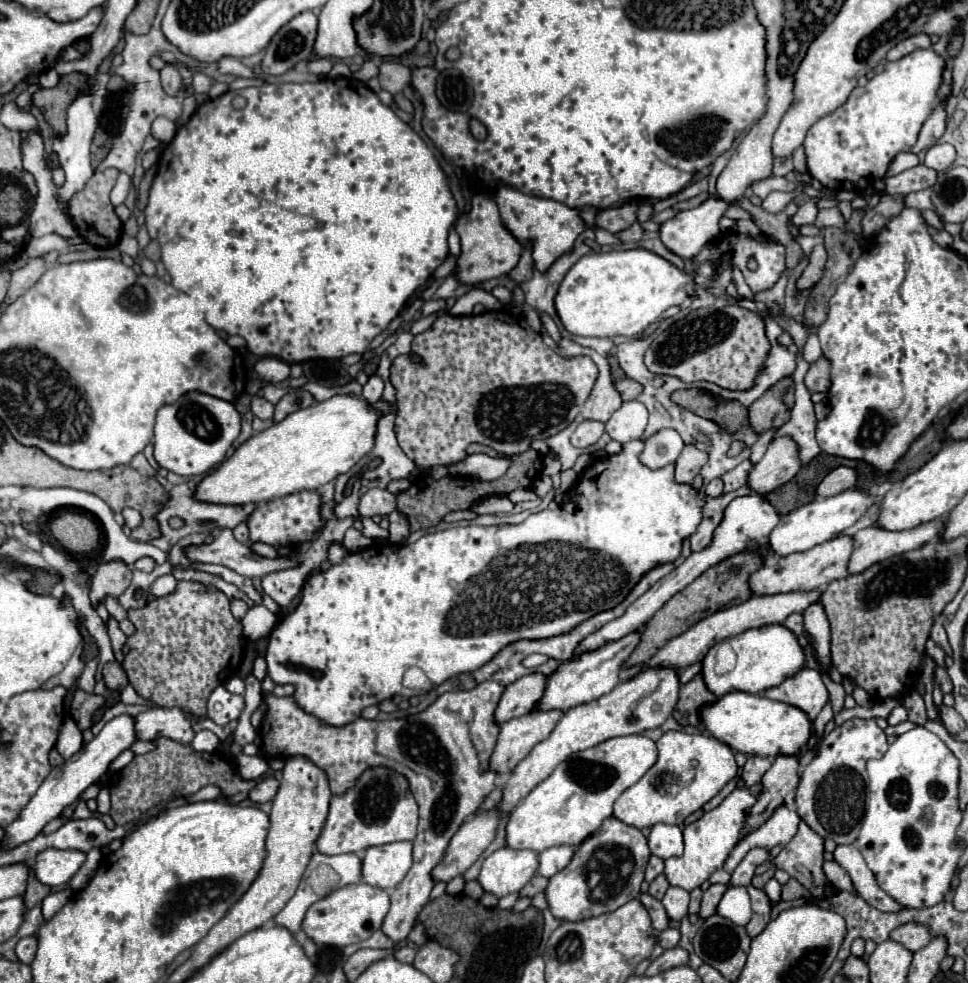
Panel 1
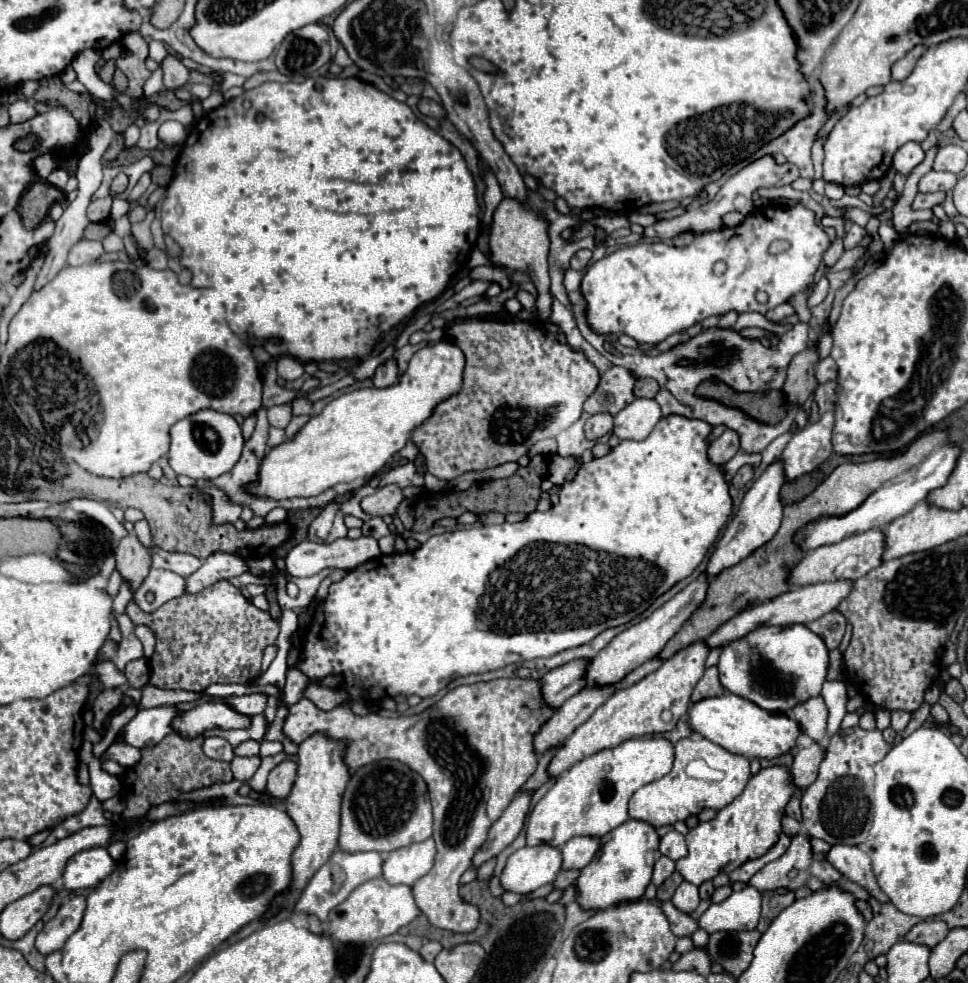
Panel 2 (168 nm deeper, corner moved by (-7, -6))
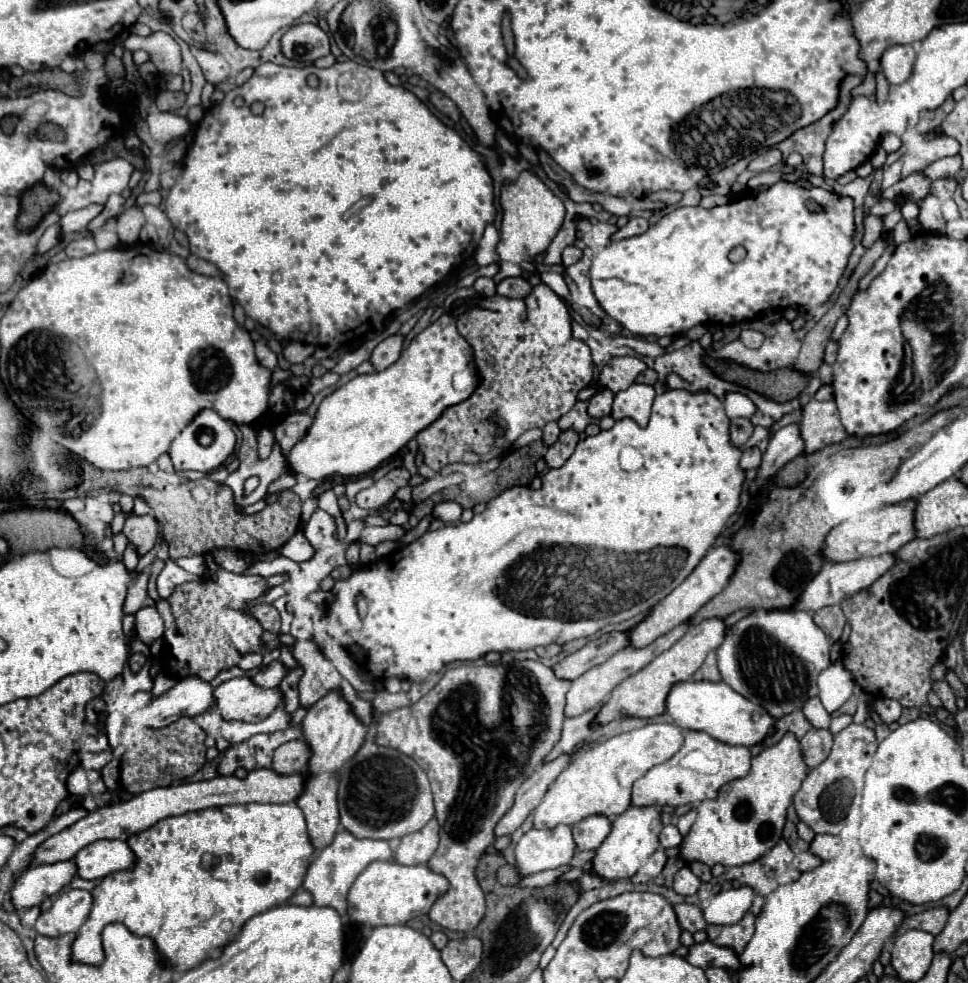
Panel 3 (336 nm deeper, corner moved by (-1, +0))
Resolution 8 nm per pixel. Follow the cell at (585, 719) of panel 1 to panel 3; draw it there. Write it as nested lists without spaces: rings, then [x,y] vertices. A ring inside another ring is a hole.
[[[704,620],[702,624],[688,628],[688,632],[666,652],[656,656],[646,668],[622,680],[606,698],[594,722],[604,726],[616,718],[656,718],[666,712],[666,698],[674,684],[686,682],[702,666],[706,654],[716,650],[724,640],[724,622],[722,620]]]

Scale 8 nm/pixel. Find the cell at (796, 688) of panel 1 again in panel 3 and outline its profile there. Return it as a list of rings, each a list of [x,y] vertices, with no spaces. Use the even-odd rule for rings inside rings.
[[[810,698],[804,702],[802,712],[806,716],[806,720],[814,726],[814,728],[828,728],[830,724],[830,714],[824,710],[820,698]]]

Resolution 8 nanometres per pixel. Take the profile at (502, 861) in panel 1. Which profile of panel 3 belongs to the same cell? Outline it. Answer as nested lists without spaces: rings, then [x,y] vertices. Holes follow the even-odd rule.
[[[558,826],[552,830],[532,828],[522,836],[514,848],[518,876],[530,876],[542,870],[566,866],[576,852],[570,826]]]

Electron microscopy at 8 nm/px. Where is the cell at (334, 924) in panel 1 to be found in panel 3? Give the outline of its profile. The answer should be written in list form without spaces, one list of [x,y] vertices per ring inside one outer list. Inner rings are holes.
[[[372,862],[352,884],[348,892],[348,918],[350,922],[376,926],[390,926],[390,924],[404,924],[416,916],[428,914],[430,906],[438,898],[438,894],[446,892],[448,884],[444,876],[438,876],[420,866],[400,866],[394,862]]]

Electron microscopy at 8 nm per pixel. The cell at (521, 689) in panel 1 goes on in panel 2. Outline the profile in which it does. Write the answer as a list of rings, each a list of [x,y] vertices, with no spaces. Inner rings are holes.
[[[582,658],[582,660],[572,660],[564,666],[558,666],[550,672],[544,674],[542,678],[542,694],[544,700],[552,706],[558,708],[564,704],[564,700],[568,700],[570,696],[574,696],[576,692],[580,692],[586,686],[586,666],[590,660]]]

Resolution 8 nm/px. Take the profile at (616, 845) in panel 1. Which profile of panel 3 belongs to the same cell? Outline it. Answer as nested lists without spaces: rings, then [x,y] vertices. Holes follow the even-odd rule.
[[[652,806],[628,808],[624,814],[614,818],[610,834],[606,836],[602,846],[596,850],[596,854],[592,858],[594,874],[608,882],[632,878],[640,870],[640,866],[646,864],[646,860],[658,850],[660,830],[662,830],[662,822],[660,822],[660,812],[656,808],[652,808]]]

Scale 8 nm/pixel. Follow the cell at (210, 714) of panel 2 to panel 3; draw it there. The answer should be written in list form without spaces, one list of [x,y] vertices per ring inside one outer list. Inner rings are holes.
[[[246,676],[220,684],[214,690],[214,700],[220,708],[222,718],[240,722],[264,720],[276,706],[282,704],[278,688],[262,690],[254,686],[252,680]]]

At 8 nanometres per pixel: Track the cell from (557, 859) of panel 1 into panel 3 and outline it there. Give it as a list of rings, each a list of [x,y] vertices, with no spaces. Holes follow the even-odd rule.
[[[590,816],[572,826],[572,836],[576,842],[576,850],[596,850],[602,840],[608,836],[612,824],[604,816]]]

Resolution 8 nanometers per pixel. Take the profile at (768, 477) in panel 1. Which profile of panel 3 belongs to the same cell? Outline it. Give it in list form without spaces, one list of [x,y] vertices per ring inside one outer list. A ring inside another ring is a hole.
[[[810,400],[802,408],[800,438],[804,442],[804,454],[814,454],[826,444],[842,442],[846,438],[846,432],[838,420],[834,400],[828,402]]]

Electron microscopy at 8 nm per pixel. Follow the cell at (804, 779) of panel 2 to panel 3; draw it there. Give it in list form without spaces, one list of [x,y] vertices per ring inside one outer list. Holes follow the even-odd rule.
[[[812,728],[810,732],[804,734],[804,738],[800,740],[800,746],[802,746],[804,764],[812,770],[822,760],[826,760],[826,756],[830,754],[832,732],[830,730],[816,730],[816,728]]]

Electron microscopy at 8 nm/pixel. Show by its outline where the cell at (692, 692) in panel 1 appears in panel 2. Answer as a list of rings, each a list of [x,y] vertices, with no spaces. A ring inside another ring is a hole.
[[[712,666],[712,668],[706,668],[704,676],[696,684],[696,688],[692,692],[692,702],[698,702],[698,700],[708,698],[708,696],[722,696],[724,692],[726,690],[724,690],[724,686],[718,680],[718,668]]]

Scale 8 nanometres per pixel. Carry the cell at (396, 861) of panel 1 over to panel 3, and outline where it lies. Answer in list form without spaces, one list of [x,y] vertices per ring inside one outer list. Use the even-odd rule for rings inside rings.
[[[432,818],[420,832],[402,838],[400,846],[394,850],[392,862],[402,866],[426,864],[438,846],[438,822]]]

